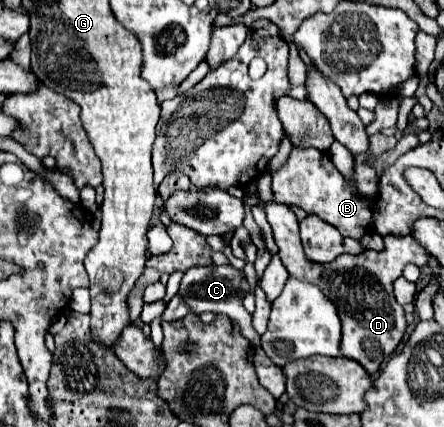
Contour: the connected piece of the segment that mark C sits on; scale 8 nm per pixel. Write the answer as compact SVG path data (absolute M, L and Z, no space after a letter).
M208 265L208 267L190 267L180 283L180 295L184 297L184 301L190 305L192 313L204 313L204 311L212 311L212 313L226 313L228 317L234 317L234 321L238 321L242 325L242 331L246 333L246 337L250 337L250 343L254 347L260 345L260 335L252 329L250 321L252 315L244 309L242 305L242 297L244 297L244 283L248 283L246 275L242 269L236 269L234 265Z

